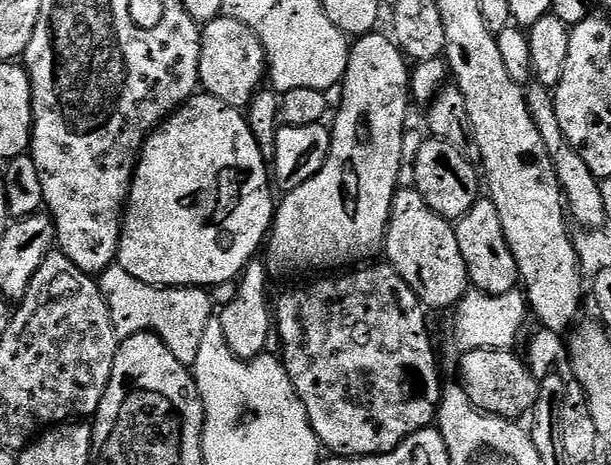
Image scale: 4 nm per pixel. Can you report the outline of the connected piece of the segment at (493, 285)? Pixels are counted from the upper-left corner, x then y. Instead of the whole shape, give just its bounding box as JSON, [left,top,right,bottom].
[455,200,520,296]

